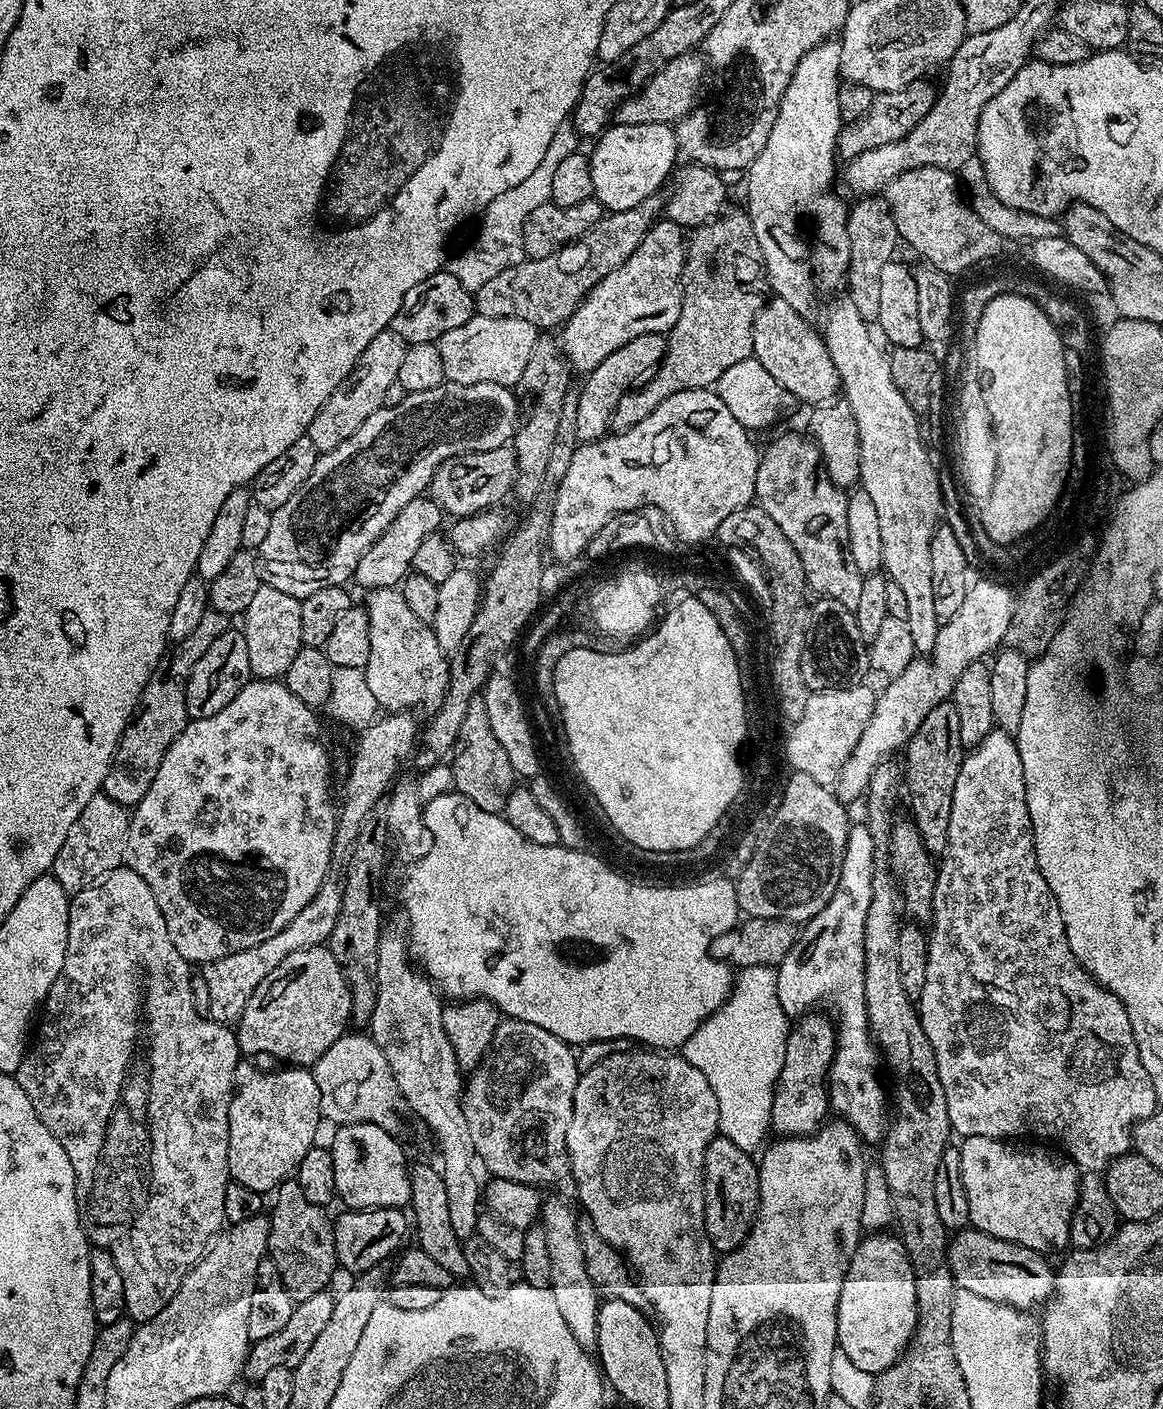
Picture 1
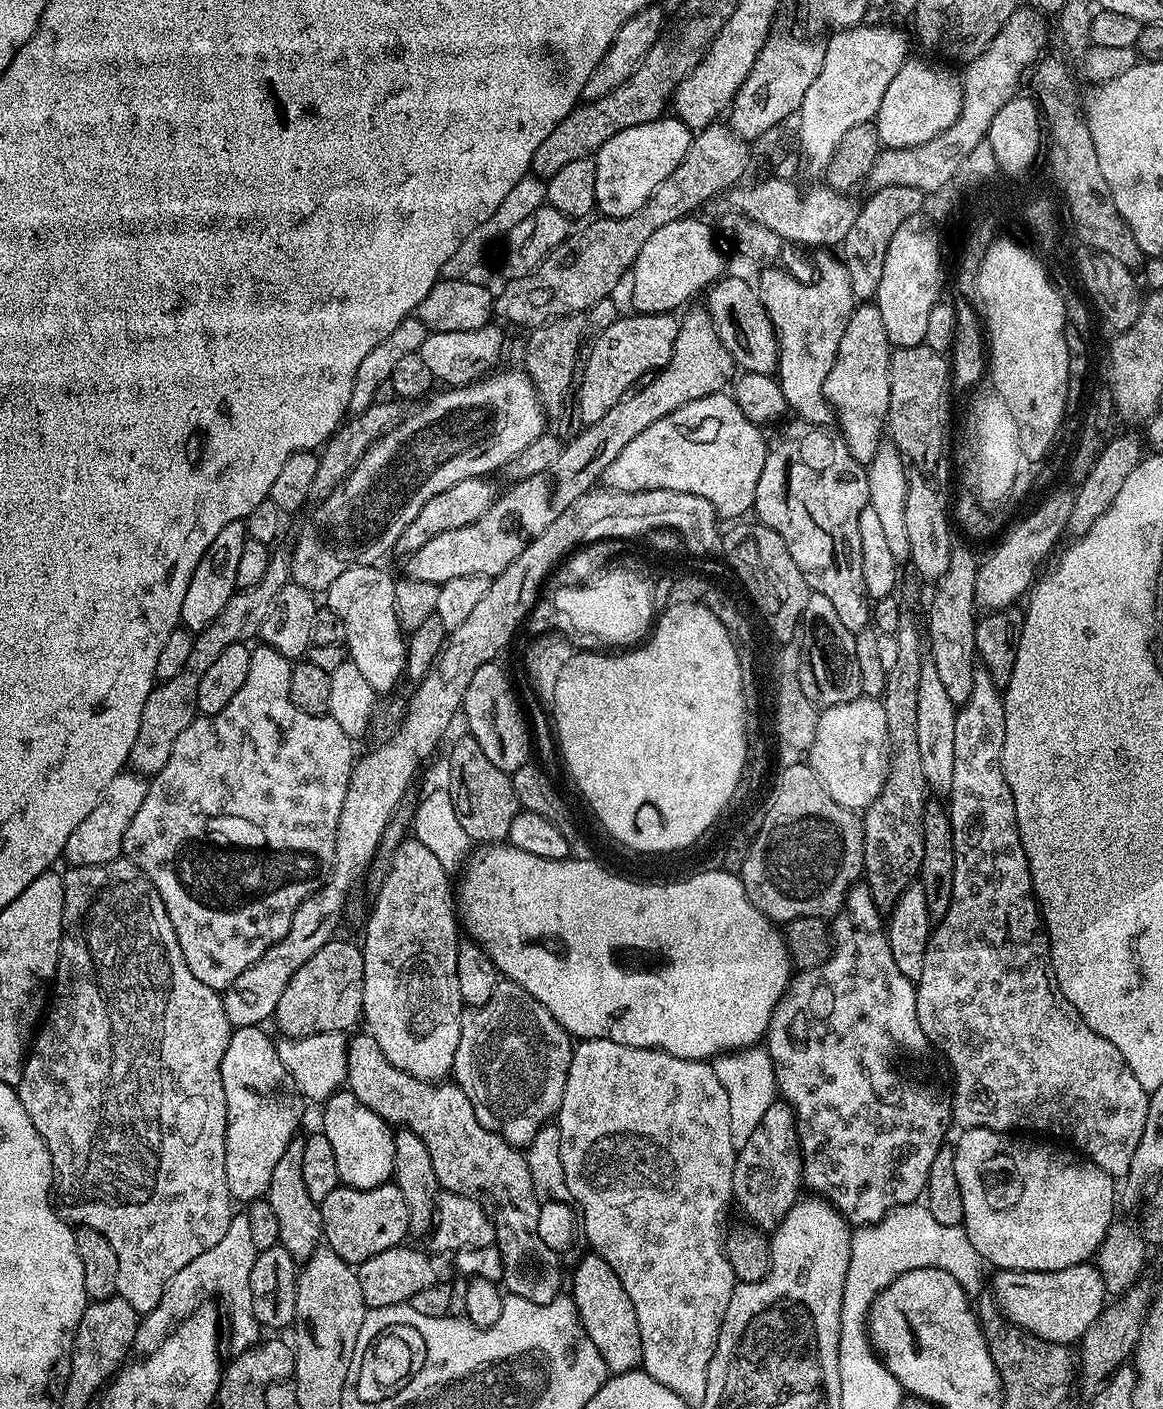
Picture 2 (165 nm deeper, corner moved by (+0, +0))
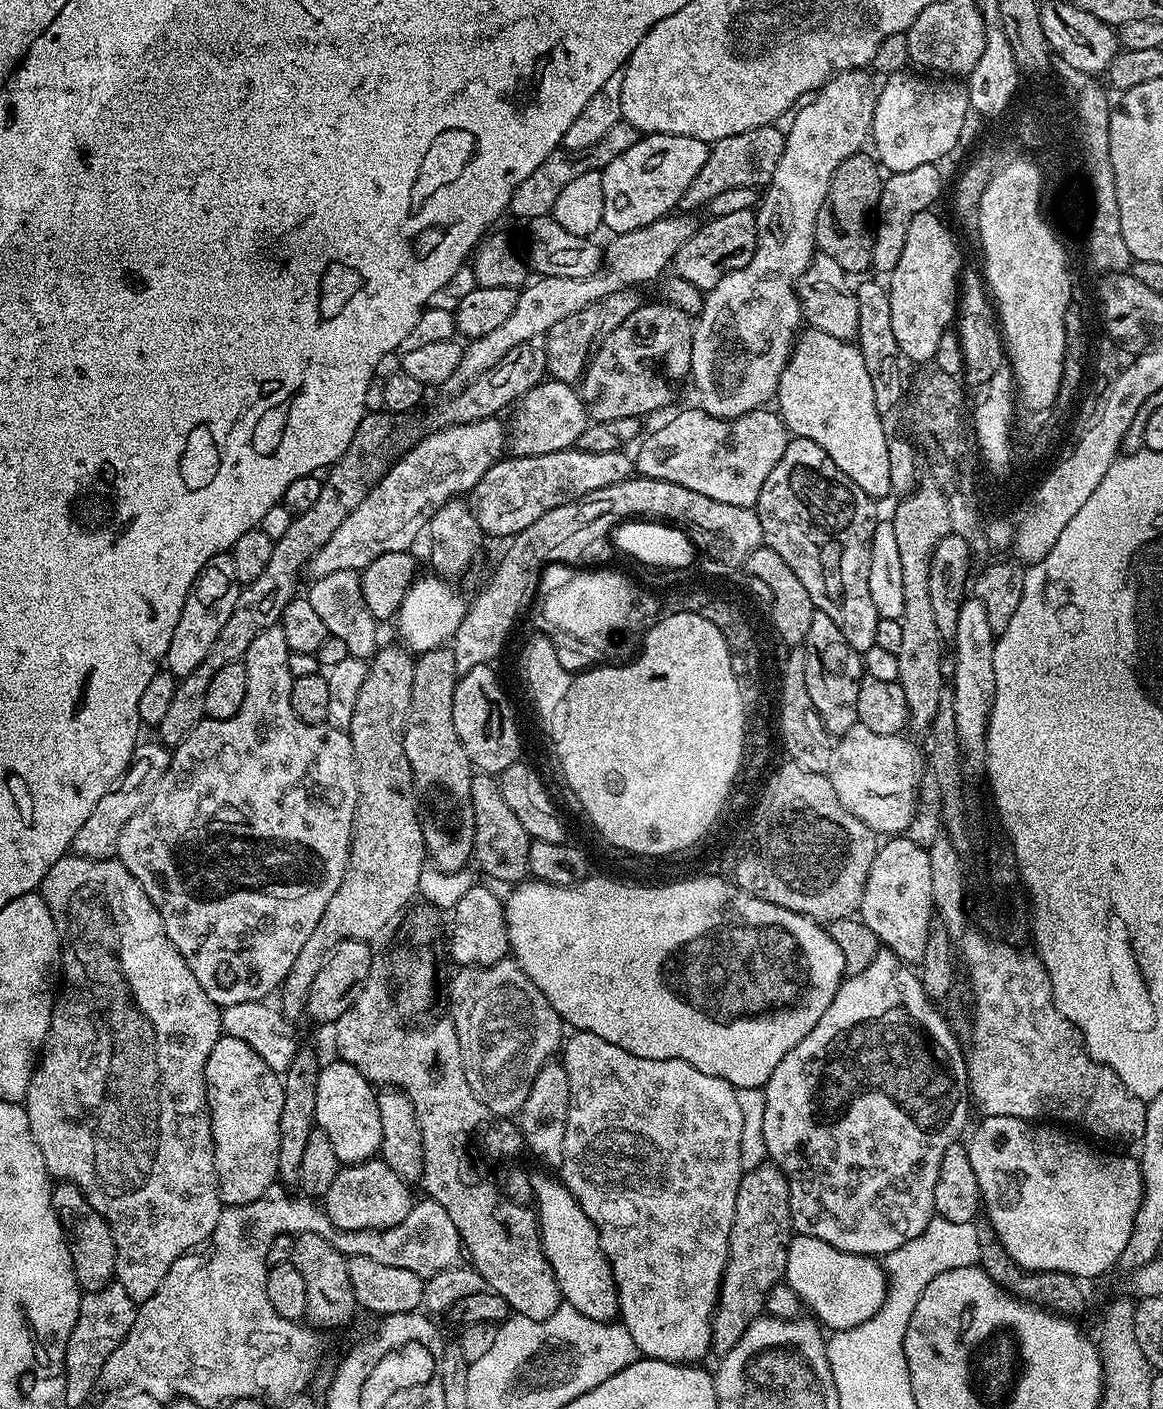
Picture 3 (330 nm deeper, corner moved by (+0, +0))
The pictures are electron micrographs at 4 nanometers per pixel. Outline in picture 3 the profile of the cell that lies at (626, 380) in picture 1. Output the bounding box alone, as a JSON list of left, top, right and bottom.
[578,303,693,421]

